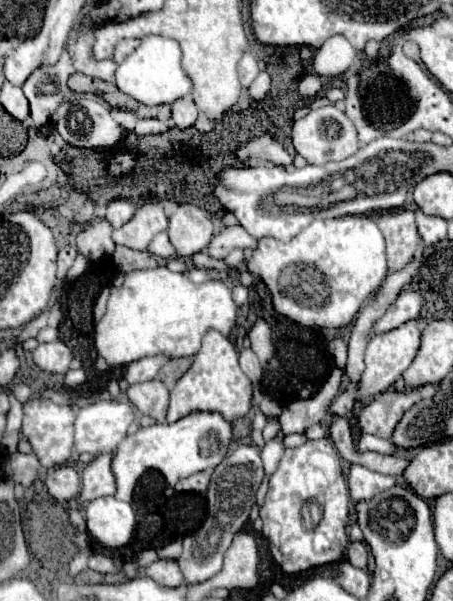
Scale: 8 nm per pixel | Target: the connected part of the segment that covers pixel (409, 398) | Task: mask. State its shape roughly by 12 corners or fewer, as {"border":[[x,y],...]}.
{"border":[[434,385],[412,393],[388,389],[354,419],[364,433],[390,439],[394,425],[418,401],[434,397]]}

